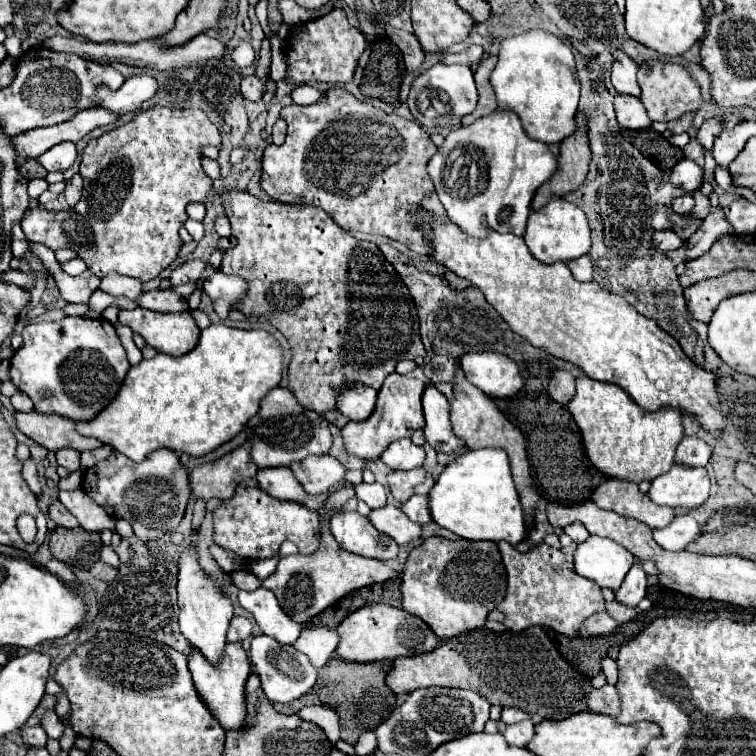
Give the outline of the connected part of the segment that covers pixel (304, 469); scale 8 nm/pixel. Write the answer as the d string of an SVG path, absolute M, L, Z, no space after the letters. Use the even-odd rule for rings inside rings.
M329 454L321 458L309 456L305 458L305 462L297 462L289 470L297 478L297 482L301 482L301 486L311 494L329 492L331 488L345 482L345 466Z

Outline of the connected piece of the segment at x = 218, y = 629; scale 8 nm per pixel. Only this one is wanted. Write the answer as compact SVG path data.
M197 530L191 534L191 544L189 548L179 556L179 582L177 582L177 592L179 592L179 628L183 636L189 640L189 644L211 662L219 664L225 648L225 634L229 628L229 620L233 618L233 604L225 596L225 592L217 586L213 578L209 578L203 568L199 566L199 556L197 556Z

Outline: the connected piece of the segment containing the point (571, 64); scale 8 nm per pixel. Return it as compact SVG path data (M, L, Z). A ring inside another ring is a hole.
M529 30L525 34L503 40L499 62L489 78L499 110L513 110L529 138L545 144L565 140L573 130L579 104L579 82L575 76L575 58L571 48L545 30Z

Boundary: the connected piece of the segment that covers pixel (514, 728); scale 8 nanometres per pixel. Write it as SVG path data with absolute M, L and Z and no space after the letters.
M523 720L523 722L511 724L511 726L503 726L501 734L505 736L505 740L509 744L525 746L533 738L533 734L535 734L535 724L533 724L533 720Z

